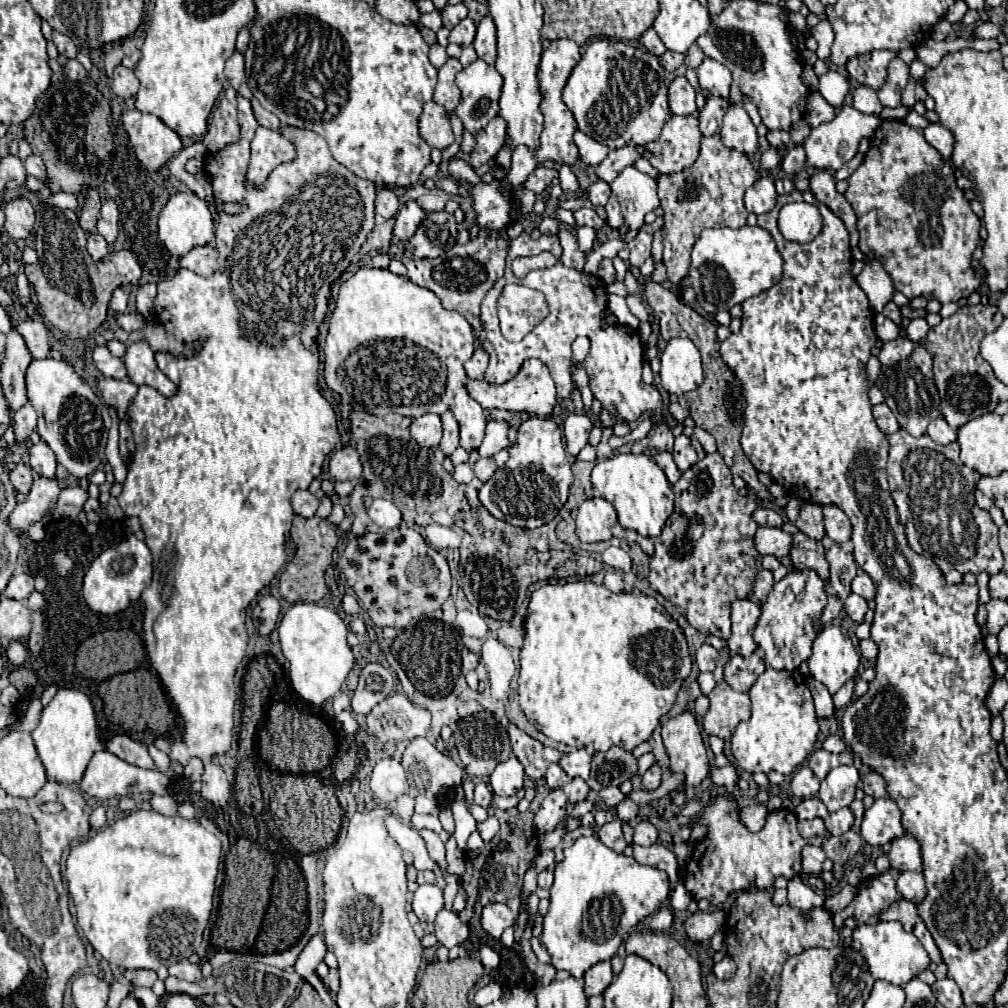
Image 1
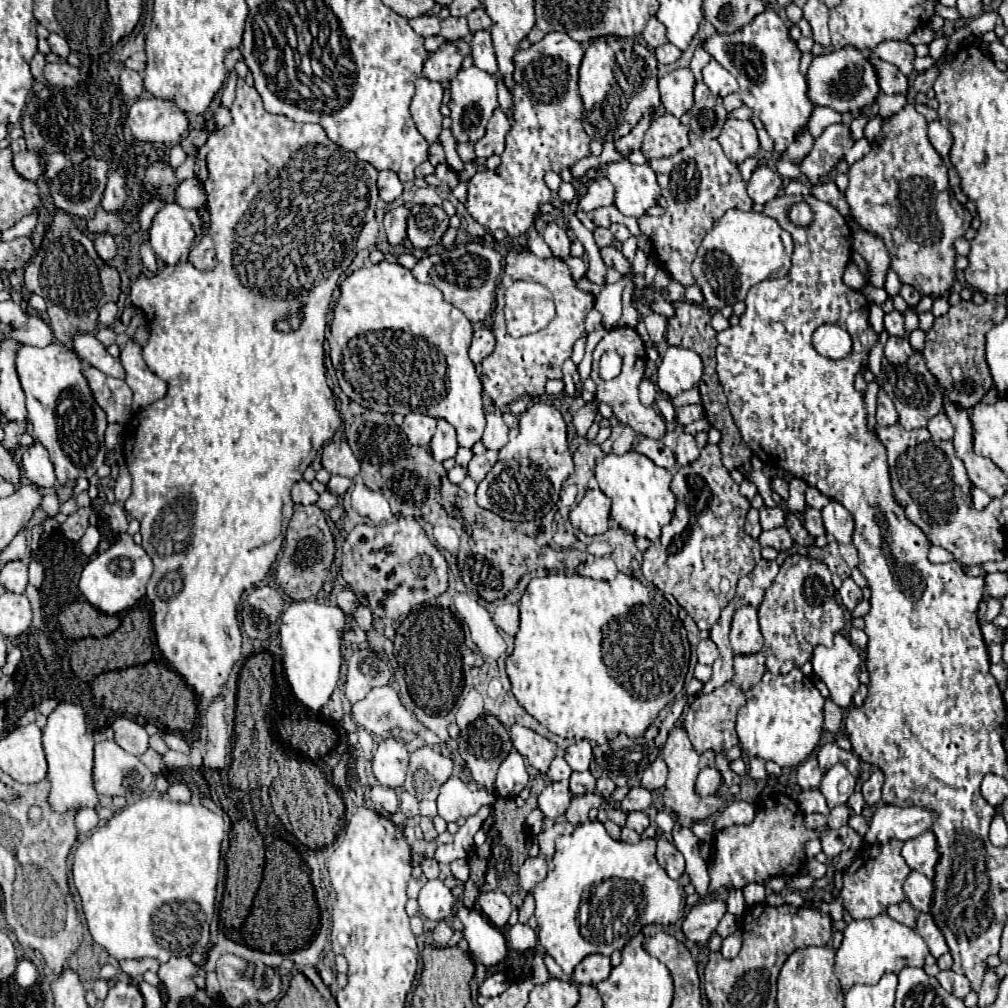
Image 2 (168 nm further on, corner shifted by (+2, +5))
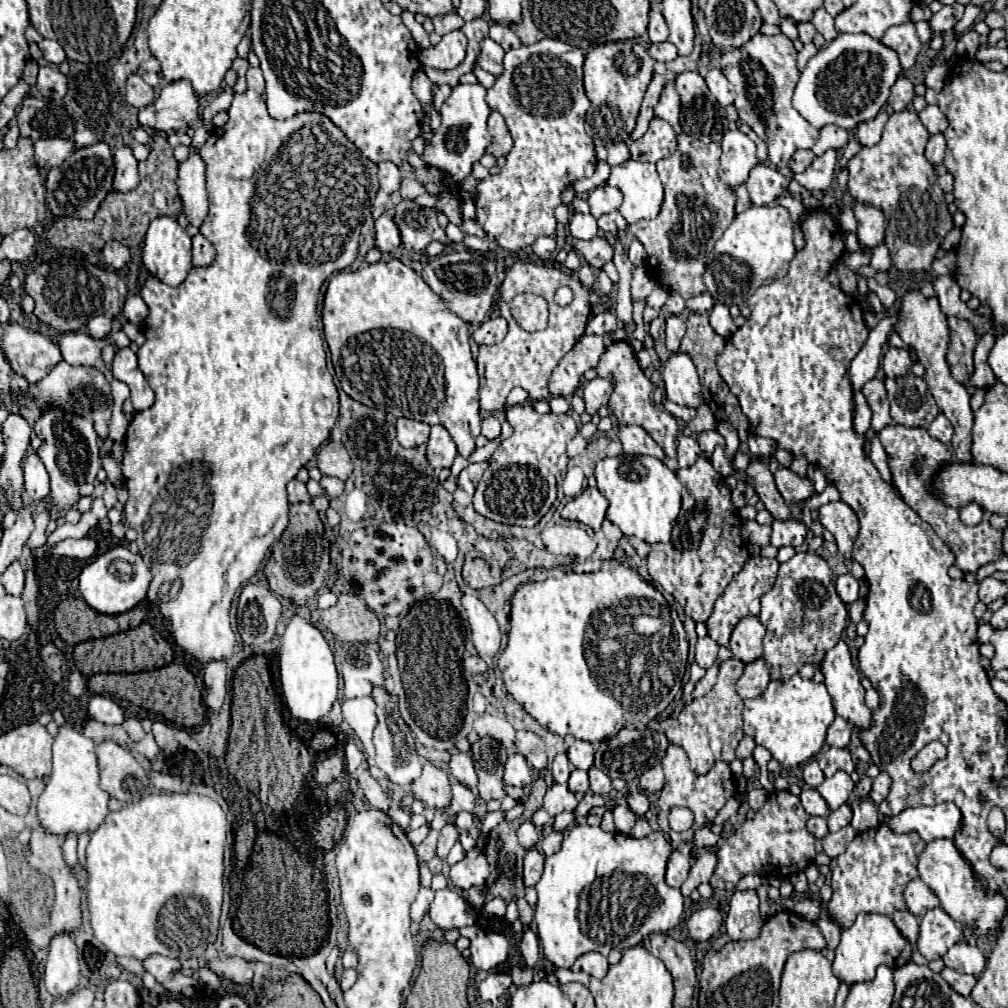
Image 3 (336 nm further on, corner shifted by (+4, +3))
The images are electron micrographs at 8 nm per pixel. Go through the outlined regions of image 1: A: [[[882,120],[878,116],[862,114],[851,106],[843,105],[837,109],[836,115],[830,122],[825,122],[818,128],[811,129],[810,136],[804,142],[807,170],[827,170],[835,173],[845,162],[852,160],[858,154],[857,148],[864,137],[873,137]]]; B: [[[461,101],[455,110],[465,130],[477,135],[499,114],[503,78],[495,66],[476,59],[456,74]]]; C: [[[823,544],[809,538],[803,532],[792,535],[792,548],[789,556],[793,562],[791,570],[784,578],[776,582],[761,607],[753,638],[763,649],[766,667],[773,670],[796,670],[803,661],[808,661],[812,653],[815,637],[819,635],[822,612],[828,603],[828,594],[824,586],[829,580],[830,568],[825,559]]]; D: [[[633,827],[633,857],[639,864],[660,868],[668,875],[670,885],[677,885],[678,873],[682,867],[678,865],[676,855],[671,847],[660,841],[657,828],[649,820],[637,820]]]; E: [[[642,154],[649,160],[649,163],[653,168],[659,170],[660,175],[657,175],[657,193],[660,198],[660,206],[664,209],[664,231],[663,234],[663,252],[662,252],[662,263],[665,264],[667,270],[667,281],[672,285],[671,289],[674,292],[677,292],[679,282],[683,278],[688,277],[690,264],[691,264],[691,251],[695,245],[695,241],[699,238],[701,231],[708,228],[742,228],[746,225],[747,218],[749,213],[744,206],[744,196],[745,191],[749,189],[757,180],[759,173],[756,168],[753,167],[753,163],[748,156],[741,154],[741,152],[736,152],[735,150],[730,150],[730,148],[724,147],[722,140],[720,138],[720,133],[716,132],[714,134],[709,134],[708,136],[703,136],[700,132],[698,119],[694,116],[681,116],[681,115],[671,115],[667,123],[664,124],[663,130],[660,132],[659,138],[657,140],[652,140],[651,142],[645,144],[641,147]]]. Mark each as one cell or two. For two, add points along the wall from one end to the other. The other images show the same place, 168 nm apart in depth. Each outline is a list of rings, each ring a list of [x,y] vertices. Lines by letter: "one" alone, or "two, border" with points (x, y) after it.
A: one
B: one
C: two, border (795, 569), (812, 569), (825, 581)
D: two, border (659, 841), (646, 846), (636, 843), (632, 844)
E: two, border (702, 135), (699, 140), (698, 156), (690, 165), (679, 171), (660, 174)

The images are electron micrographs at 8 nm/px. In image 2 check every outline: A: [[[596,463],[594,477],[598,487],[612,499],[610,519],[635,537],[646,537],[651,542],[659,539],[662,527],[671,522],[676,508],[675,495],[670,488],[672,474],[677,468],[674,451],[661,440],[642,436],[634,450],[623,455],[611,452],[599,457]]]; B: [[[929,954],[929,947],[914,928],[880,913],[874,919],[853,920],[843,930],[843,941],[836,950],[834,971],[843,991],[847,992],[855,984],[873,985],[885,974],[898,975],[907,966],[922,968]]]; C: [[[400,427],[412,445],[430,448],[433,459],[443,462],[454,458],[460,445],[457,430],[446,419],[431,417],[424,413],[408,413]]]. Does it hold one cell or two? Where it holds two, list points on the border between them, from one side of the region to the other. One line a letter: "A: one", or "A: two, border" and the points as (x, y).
A: two, border (633, 450), (641, 452), (656, 464), (672, 473)
B: one
C: two, border (438, 419), (434, 433), (429, 446)

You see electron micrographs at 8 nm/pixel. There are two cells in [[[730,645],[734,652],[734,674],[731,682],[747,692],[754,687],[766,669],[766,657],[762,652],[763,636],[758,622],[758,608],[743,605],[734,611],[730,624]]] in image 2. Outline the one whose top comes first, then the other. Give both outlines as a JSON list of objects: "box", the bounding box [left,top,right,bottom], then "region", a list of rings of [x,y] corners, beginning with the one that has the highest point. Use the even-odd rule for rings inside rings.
[{"box":[730,605,763,655],"region":[[[743,605],[734,611],[730,624],[730,645],[737,655],[762,652],[763,636],[759,629],[758,608]]]},{"box":[731,652,767,692],"region":[[[763,652],[750,653],[750,655],[734,654],[733,668],[734,674],[731,682],[747,692],[761,681],[763,674],[767,671],[765,654]]]}]

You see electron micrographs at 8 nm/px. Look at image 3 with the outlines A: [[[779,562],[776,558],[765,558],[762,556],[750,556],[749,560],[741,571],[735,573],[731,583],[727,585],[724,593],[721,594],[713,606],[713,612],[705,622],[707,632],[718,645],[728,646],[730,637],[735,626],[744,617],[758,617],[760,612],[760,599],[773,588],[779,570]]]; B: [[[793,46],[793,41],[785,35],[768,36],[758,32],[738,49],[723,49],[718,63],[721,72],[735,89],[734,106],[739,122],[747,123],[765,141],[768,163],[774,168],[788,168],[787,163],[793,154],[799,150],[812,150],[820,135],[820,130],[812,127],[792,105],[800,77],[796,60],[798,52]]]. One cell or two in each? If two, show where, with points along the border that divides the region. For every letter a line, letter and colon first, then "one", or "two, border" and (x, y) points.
A: one
B: one

